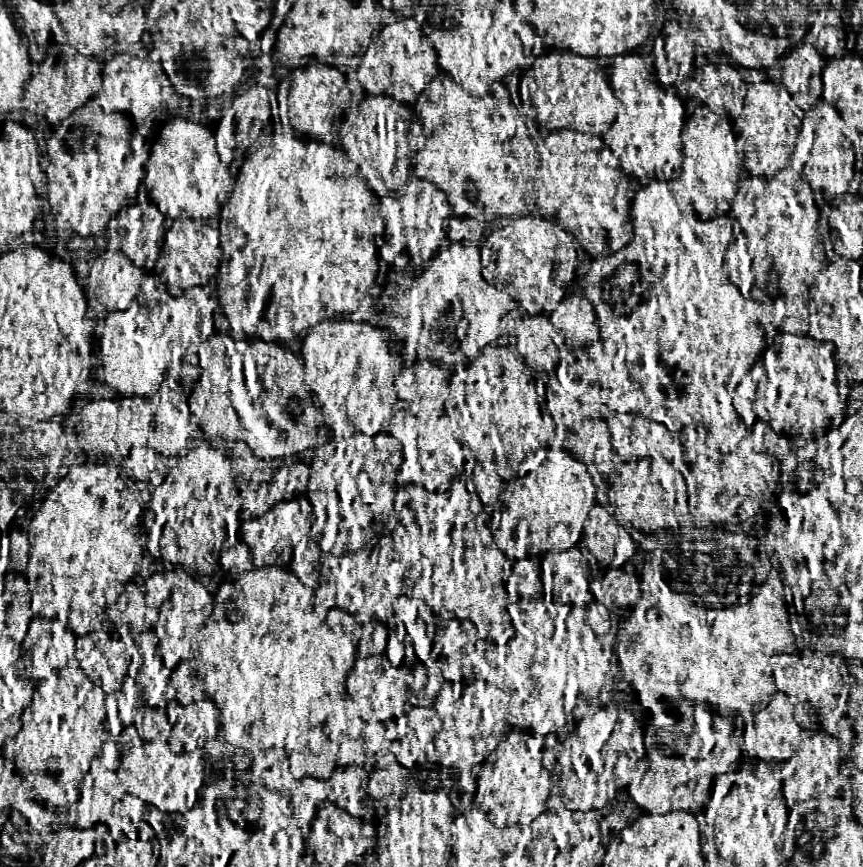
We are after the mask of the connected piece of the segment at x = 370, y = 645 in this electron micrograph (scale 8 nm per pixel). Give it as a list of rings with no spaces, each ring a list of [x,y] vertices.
[[[369,623],[362,626],[361,639],[358,643],[357,656],[361,658],[385,653],[387,647],[387,627],[381,623]]]

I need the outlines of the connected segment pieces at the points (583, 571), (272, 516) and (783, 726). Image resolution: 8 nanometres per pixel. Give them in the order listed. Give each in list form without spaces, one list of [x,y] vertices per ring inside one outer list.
[[[579,547],[545,553],[541,569],[545,593],[551,593],[557,603],[587,607],[593,601],[589,591],[591,565]]]
[[[297,497],[291,501],[279,501],[261,519],[243,521],[239,527],[239,541],[247,543],[255,561],[255,567],[287,567],[293,555],[293,545],[307,537],[311,529],[311,503],[307,497]]]
[[[777,693],[771,703],[755,715],[753,727],[745,729],[747,753],[767,763],[787,761],[799,743],[799,733],[801,729],[793,719],[793,707],[785,695]]]

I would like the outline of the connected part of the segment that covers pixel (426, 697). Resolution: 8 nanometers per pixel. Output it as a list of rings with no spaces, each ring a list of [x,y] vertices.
[[[425,659],[425,663],[417,663],[413,667],[413,687],[411,687],[411,707],[429,707],[433,705],[439,689],[443,687],[445,679],[441,675],[441,669],[433,659]]]

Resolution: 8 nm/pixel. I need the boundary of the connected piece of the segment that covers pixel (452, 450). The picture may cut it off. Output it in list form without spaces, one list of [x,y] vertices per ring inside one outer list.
[[[397,399],[393,403],[393,417],[389,421],[389,433],[403,445],[403,463],[397,469],[397,477],[395,477],[399,487],[419,485],[435,493],[447,491],[449,483],[453,483],[453,479],[461,479],[461,475],[465,473],[465,461],[471,455],[471,451],[457,443],[453,435],[453,425],[447,417],[437,419],[437,423],[425,425],[415,417],[411,403]]]

